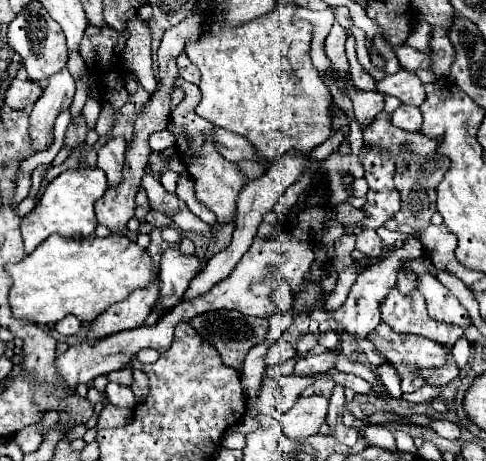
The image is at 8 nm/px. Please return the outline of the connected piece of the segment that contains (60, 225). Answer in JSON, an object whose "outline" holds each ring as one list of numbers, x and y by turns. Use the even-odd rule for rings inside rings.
{"outline":[[91,167,69,169,69,171,63,171,59,177,55,177,47,185,37,207,25,215,25,221,21,221,25,253,31,253,39,243,43,243,53,233,67,239,89,237,97,227,93,205,97,199,105,195,105,189,107,189,107,179,101,169,91,169]]}

